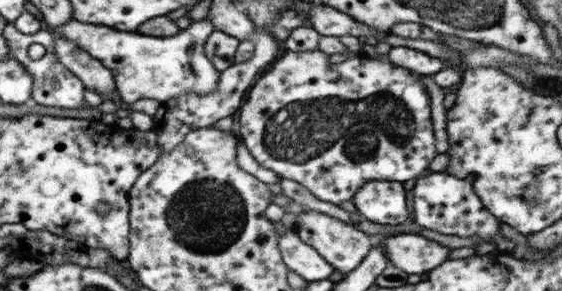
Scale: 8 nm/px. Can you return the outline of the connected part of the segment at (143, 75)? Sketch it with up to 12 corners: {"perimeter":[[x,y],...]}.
{"perimeter":[[210,18],[172,37],[72,19],[54,34],[112,72],[126,104],[219,86]]}

